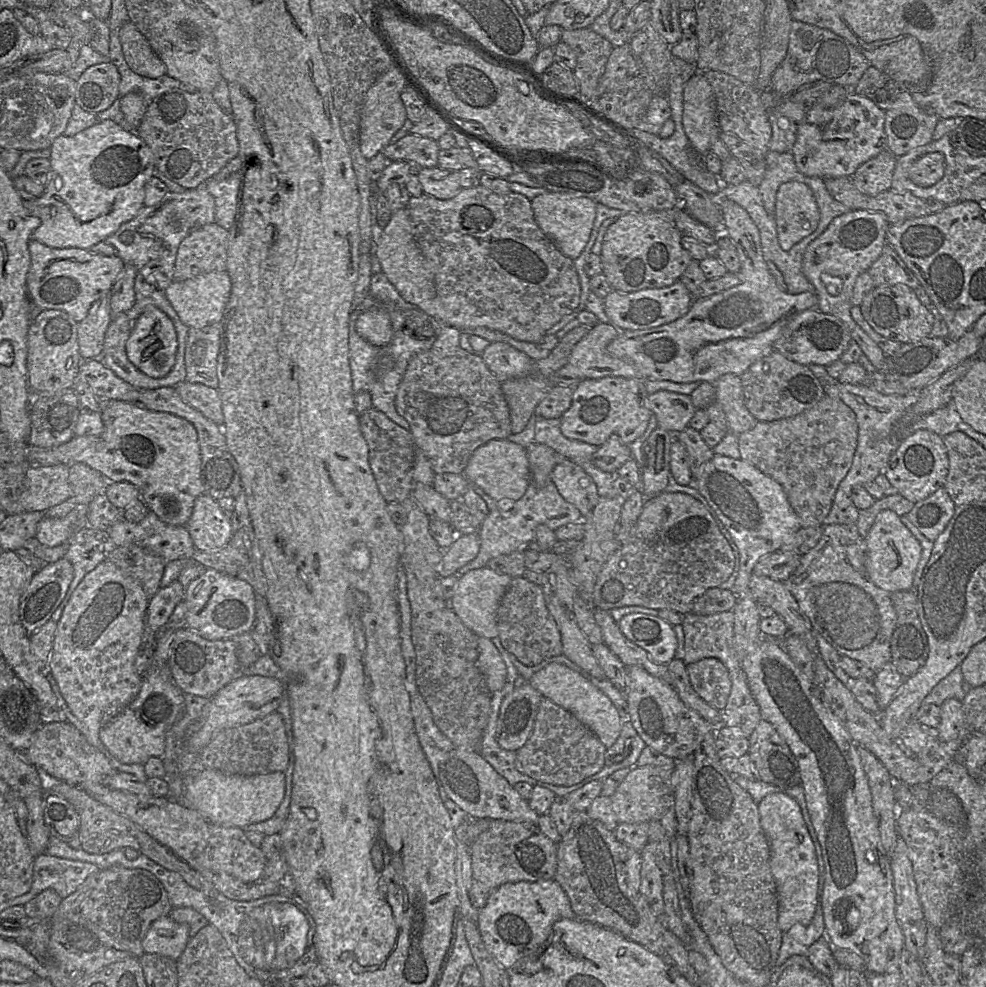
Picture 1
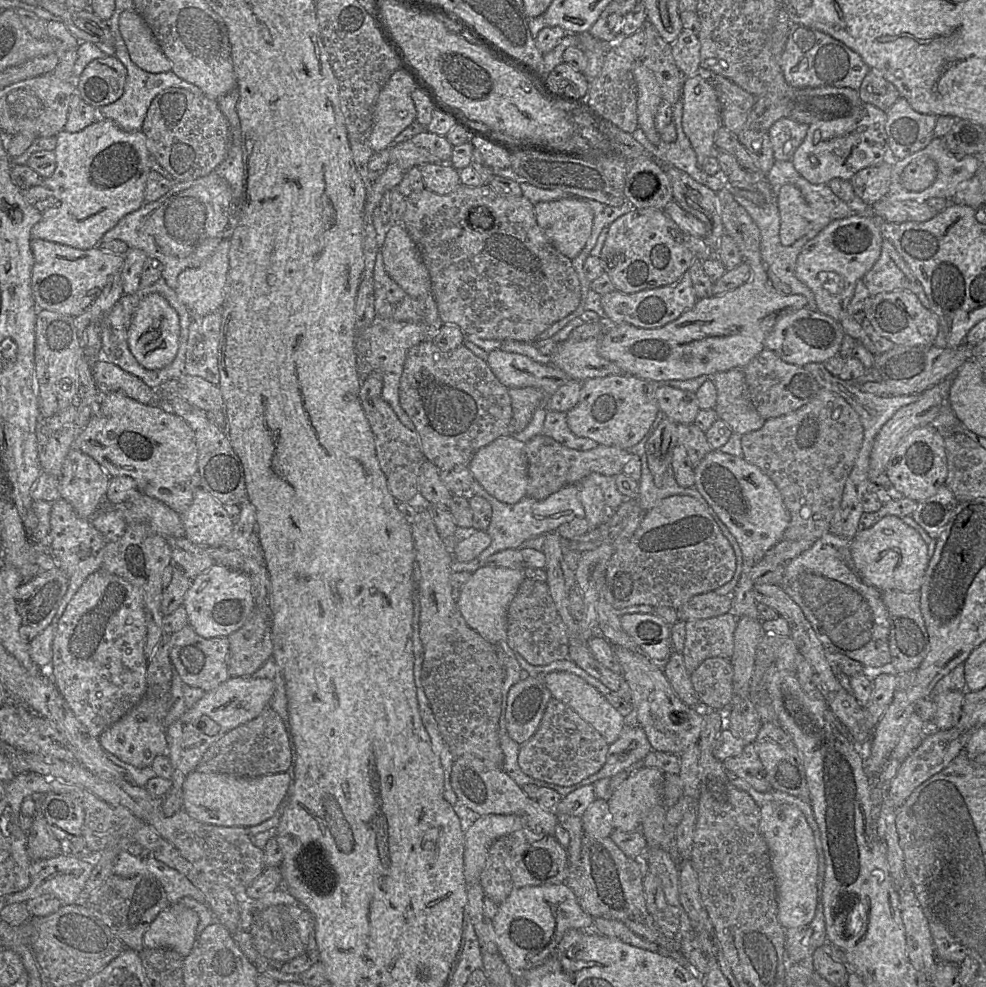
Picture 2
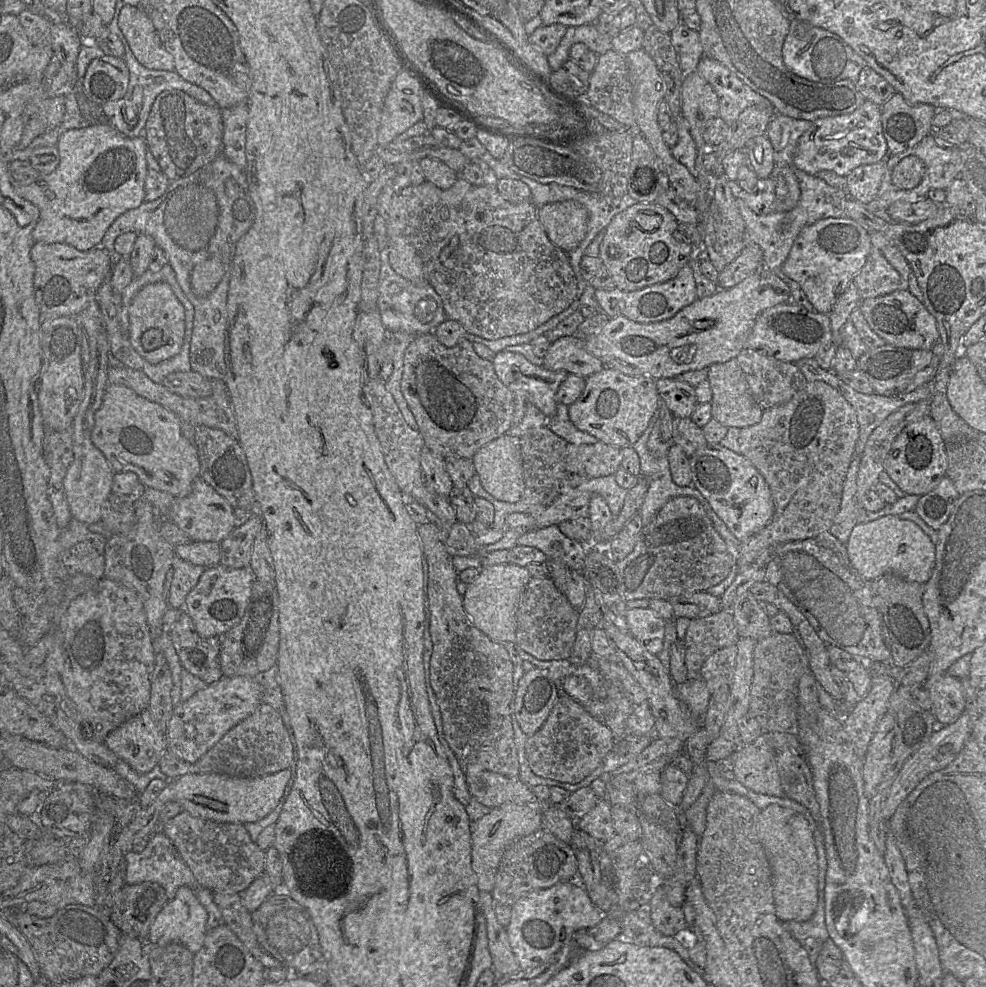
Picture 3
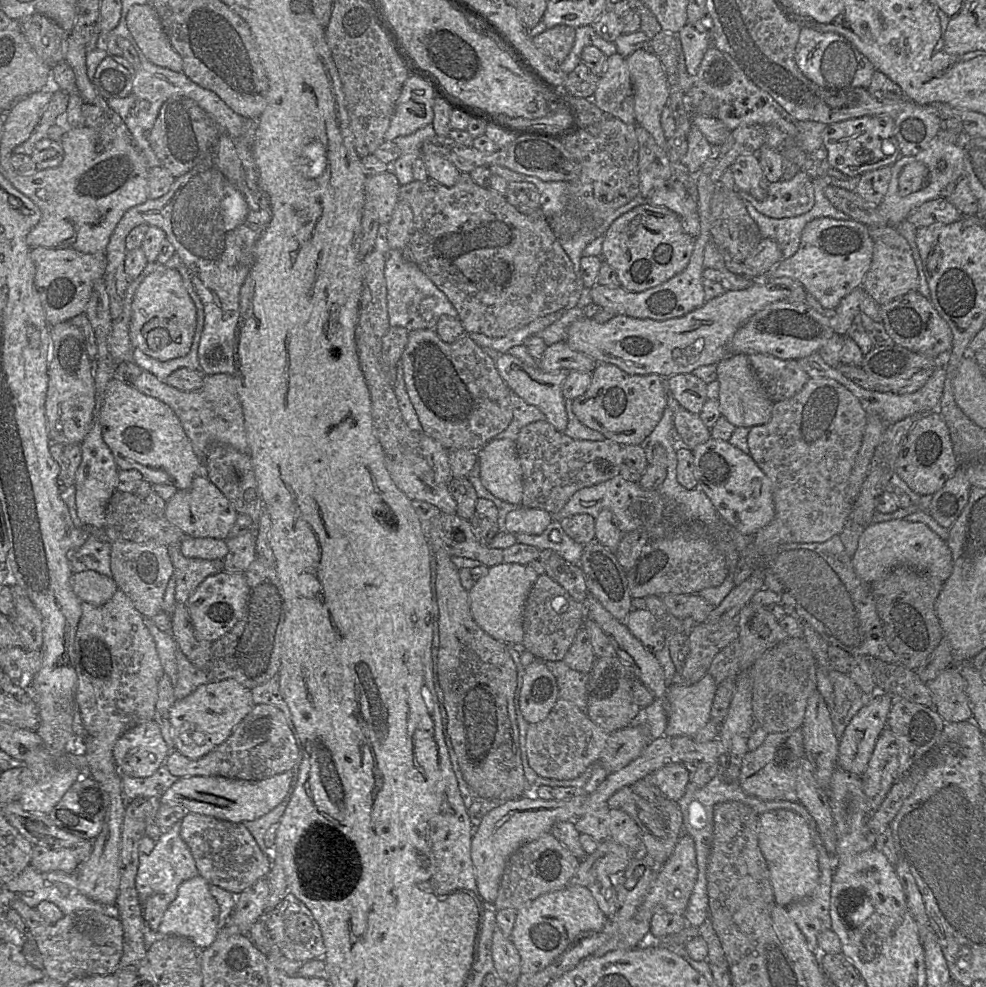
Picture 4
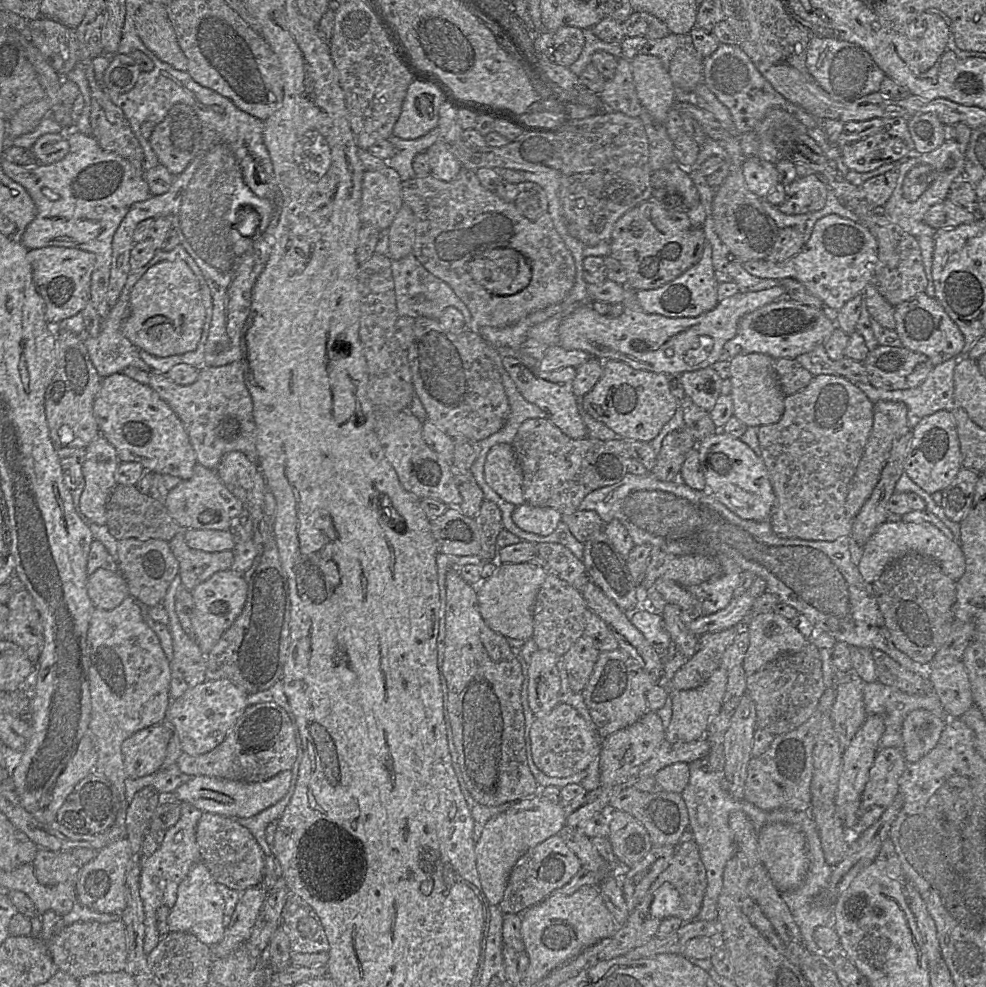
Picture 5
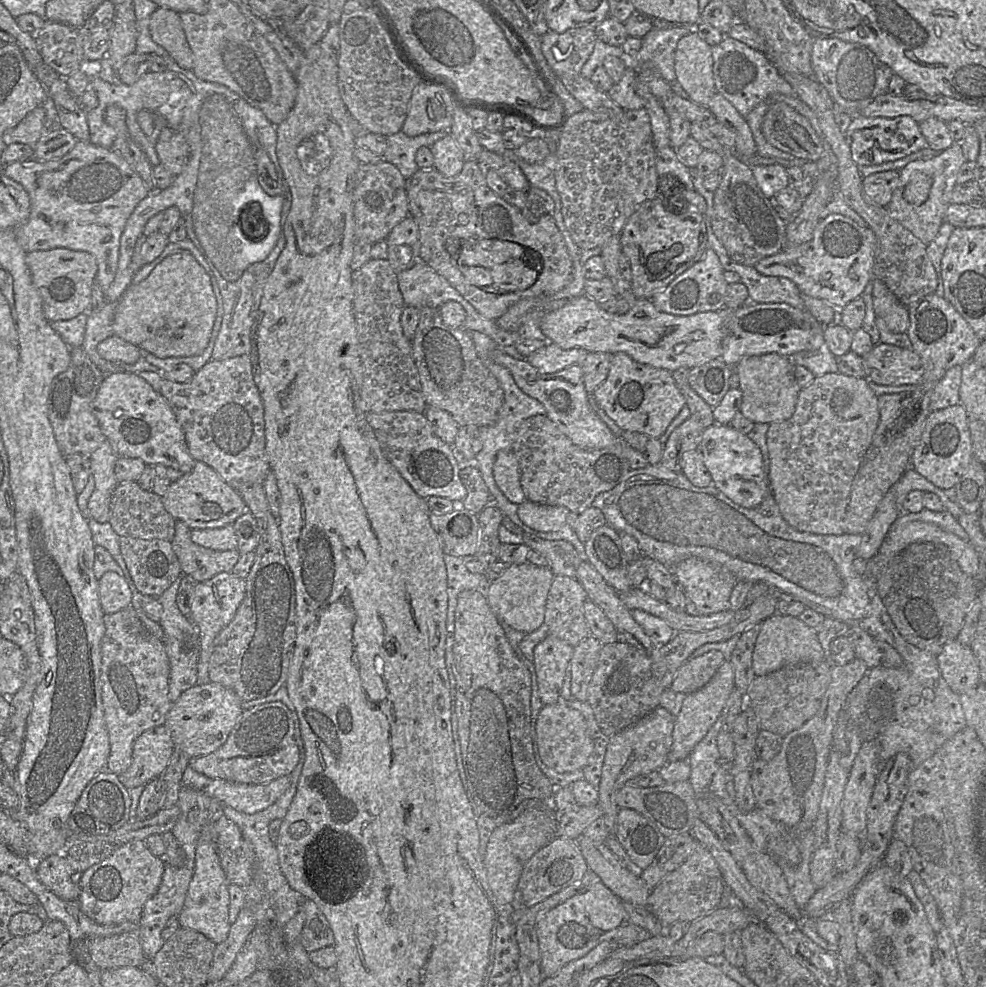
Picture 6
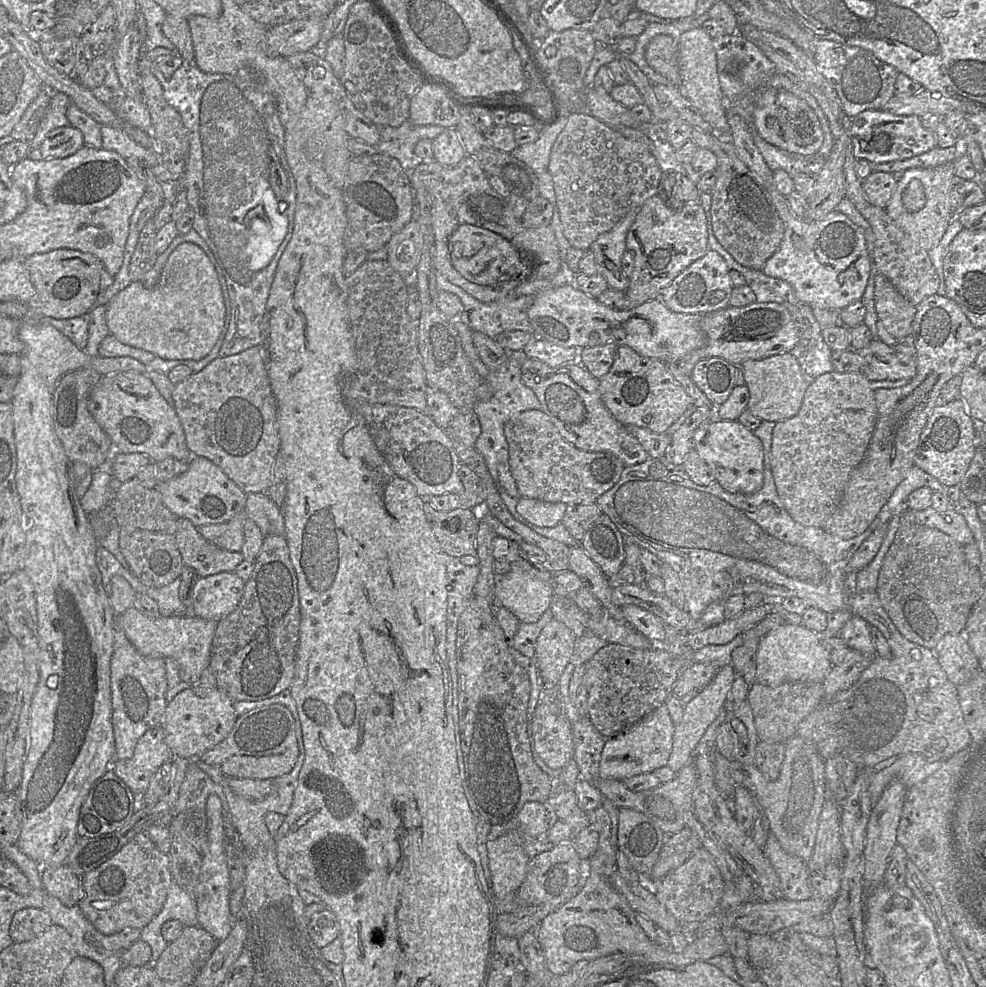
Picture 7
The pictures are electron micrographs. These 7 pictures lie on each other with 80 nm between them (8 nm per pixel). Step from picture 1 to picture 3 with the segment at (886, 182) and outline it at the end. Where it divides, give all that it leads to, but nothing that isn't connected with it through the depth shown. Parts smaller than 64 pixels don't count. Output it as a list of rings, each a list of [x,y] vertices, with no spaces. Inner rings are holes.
[[[879,162],[854,169],[847,176],[848,195],[864,204],[874,202],[879,195],[886,168],[886,162]]]

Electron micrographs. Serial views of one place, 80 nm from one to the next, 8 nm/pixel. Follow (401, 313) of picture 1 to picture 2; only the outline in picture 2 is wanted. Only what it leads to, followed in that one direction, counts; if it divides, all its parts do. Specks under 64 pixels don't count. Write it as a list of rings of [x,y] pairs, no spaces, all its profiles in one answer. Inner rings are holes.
[[[377,315],[368,327],[356,329],[354,344],[360,380],[364,381],[373,371],[379,372],[383,378],[380,396],[390,405],[401,423],[410,430],[415,430],[414,424],[399,403],[399,385],[406,355],[411,347],[423,341],[432,341],[436,333],[435,327],[429,327],[422,323],[395,321],[379,318]]]

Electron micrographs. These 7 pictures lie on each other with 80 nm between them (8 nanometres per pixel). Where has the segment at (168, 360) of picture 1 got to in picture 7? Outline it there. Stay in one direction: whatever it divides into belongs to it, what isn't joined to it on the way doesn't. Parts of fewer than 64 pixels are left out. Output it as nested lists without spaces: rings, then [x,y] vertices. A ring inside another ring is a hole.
[[[184,242],[173,250],[154,287],[148,288],[140,281],[133,281],[114,295],[106,306],[105,318],[110,334],[123,344],[152,352],[162,359],[204,358],[217,342],[226,318],[223,291],[215,266],[208,255],[191,242]]]

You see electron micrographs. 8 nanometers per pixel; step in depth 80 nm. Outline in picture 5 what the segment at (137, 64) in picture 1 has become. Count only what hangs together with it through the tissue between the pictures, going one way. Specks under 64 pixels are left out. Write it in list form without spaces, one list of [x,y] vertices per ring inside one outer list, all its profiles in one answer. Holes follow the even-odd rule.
[[[146,2],[136,12],[134,25],[144,45],[174,69],[187,71],[188,60],[169,20],[167,5]]]

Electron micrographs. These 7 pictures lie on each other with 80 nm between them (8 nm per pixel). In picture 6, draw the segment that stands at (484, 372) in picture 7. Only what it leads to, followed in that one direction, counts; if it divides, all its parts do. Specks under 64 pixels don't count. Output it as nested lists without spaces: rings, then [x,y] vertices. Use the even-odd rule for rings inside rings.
[[[470,331],[473,338],[476,351],[480,359],[485,366],[492,372],[492,374],[499,381],[504,391],[504,401],[502,407],[499,410],[497,420],[488,426],[481,427],[481,442],[482,449],[477,454],[473,461],[473,465],[477,467],[487,485],[490,492],[490,504],[497,504],[500,501],[495,494],[495,489],[499,489],[493,476],[493,465],[496,459],[496,455],[501,450],[513,450],[513,443],[516,439],[516,432],[520,424],[527,418],[535,415],[546,415],[546,409],[544,405],[537,399],[524,393],[516,384],[511,372],[506,367],[497,364],[493,360],[493,352],[499,347],[499,345],[493,341],[489,336],[478,332]]]

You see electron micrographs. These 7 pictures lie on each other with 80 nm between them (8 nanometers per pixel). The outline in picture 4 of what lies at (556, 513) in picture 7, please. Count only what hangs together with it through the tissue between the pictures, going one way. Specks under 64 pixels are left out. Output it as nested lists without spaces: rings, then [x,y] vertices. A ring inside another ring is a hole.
[[[521,506],[507,514],[505,532],[539,535],[552,521],[552,514],[548,511]]]

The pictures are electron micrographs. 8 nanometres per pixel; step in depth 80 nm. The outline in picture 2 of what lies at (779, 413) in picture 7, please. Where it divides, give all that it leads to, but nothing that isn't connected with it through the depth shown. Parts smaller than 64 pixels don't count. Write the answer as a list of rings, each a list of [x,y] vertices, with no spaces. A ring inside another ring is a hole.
[[[742,368],[716,372],[711,376],[716,390],[715,411],[732,432],[743,435],[762,427],[765,419],[753,406]]]

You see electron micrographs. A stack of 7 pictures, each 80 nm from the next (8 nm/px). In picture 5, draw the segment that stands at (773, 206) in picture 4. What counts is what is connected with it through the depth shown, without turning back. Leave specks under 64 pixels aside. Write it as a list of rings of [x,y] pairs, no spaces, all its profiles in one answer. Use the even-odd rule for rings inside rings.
[[[815,174],[798,177],[784,190],[786,198],[778,210],[787,215],[803,215],[821,209],[828,194],[827,186]]]

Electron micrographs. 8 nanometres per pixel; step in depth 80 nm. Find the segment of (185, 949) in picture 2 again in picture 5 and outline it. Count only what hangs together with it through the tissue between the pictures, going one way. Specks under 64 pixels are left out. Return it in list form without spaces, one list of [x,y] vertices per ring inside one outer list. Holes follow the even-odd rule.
[[[200,861],[178,887],[177,901],[168,917],[169,931],[190,933],[205,945],[214,947],[223,939],[225,930],[223,926],[224,908],[225,902],[217,888],[215,879]]]

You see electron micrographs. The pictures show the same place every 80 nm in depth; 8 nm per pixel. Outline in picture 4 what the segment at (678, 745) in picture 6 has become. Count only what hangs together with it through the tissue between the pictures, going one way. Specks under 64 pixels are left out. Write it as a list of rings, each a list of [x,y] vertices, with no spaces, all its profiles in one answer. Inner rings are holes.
[[[709,674],[688,686],[668,684],[668,723],[663,735],[692,738],[710,721],[711,706],[717,687]]]

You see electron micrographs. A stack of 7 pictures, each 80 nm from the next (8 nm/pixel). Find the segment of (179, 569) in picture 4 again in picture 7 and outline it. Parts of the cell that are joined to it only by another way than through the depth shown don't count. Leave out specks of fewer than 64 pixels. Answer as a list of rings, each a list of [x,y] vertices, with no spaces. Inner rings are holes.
[[[177,518],[175,541],[184,566],[194,569],[200,578],[234,572],[244,560],[241,552],[224,550],[206,540],[186,518]]]

